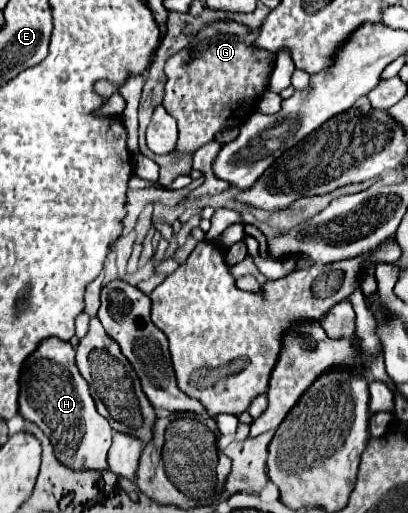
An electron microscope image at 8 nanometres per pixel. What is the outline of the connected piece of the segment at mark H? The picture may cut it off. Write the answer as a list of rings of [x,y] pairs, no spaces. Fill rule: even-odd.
[[[50,337],[28,357],[20,377],[20,415],[36,423],[54,447],[56,459],[74,471],[106,471],[112,427],[96,413],[88,383],[80,375],[70,343]]]

